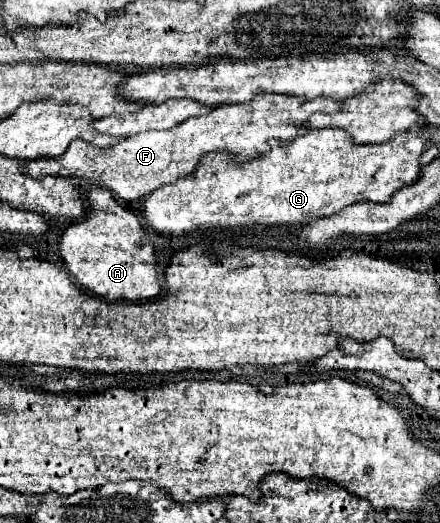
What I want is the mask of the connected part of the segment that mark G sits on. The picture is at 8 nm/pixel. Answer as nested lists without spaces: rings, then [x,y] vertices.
[[[314,129],[314,131],[306,131],[304,135],[300,135],[298,139],[290,139],[290,143],[272,143],[270,151],[266,151],[266,155],[258,155],[254,159],[248,159],[244,163],[236,163],[236,155],[226,155],[224,151],[214,151],[214,155],[206,155],[206,159],[202,159],[202,163],[198,163],[198,167],[194,169],[194,173],[178,179],[176,183],[170,185],[162,185],[156,191],[152,191],[150,195],[144,197],[144,217],[146,221],[158,231],[158,233],[168,233],[168,235],[184,235],[188,231],[200,229],[200,227],[244,227],[244,225],[278,225],[278,223],[312,223],[318,217],[330,217],[338,211],[342,211],[348,205],[360,203],[360,201],[374,201],[374,203],[388,203],[394,195],[394,191],[398,191],[404,185],[410,185],[418,179],[420,173],[420,165],[418,165],[418,157],[424,151],[424,141],[418,133],[414,131],[406,131],[402,135],[394,135],[392,141],[380,143],[380,145],[354,145],[350,143],[350,137],[346,135],[344,129]]]

